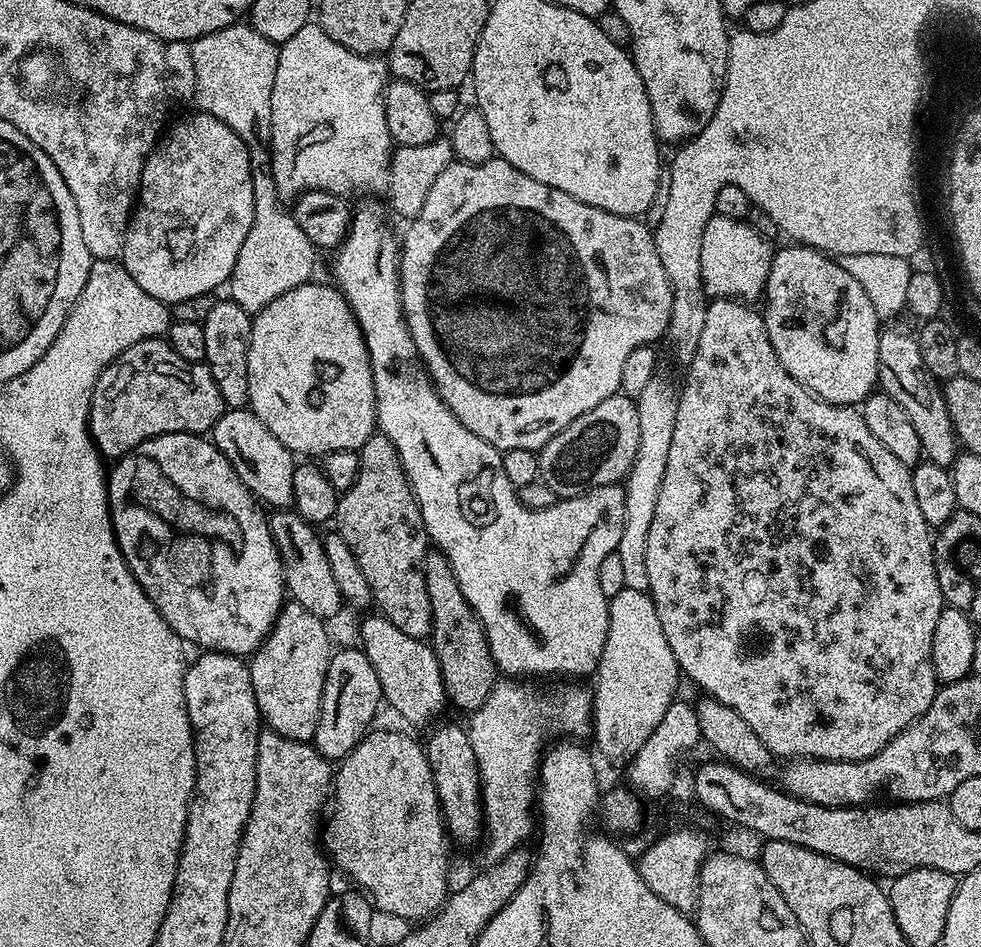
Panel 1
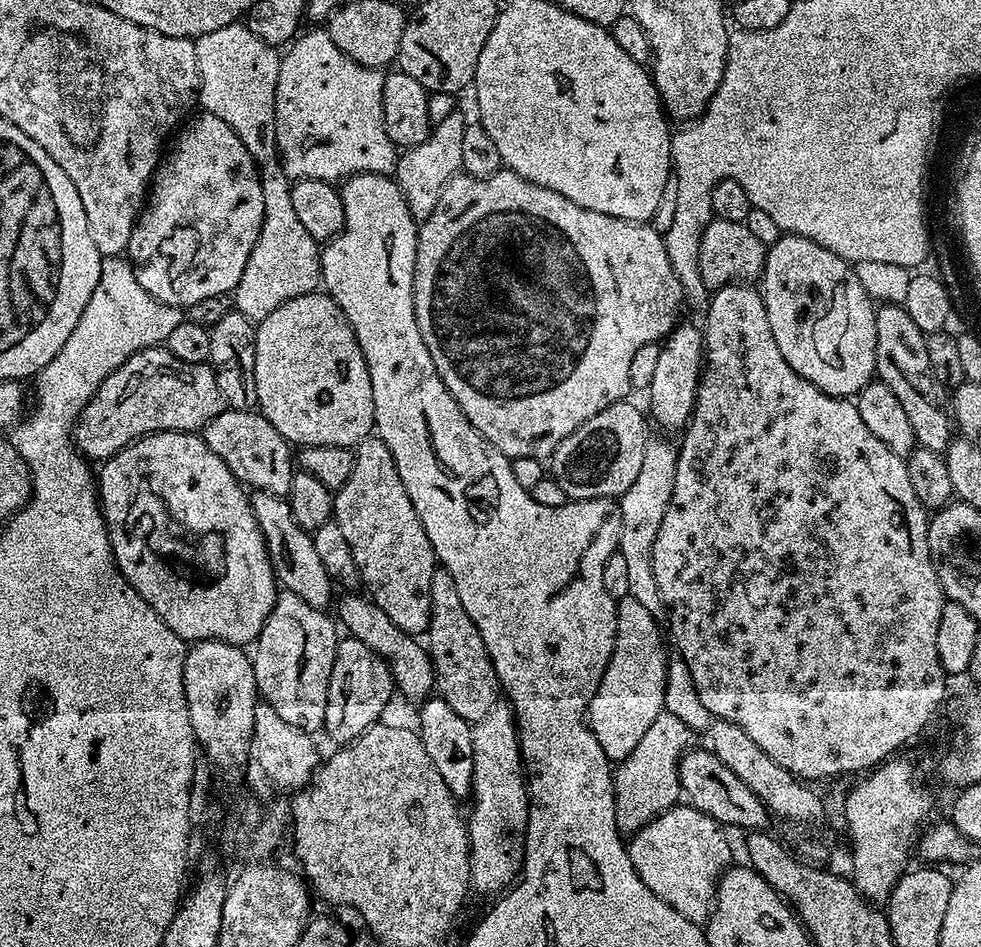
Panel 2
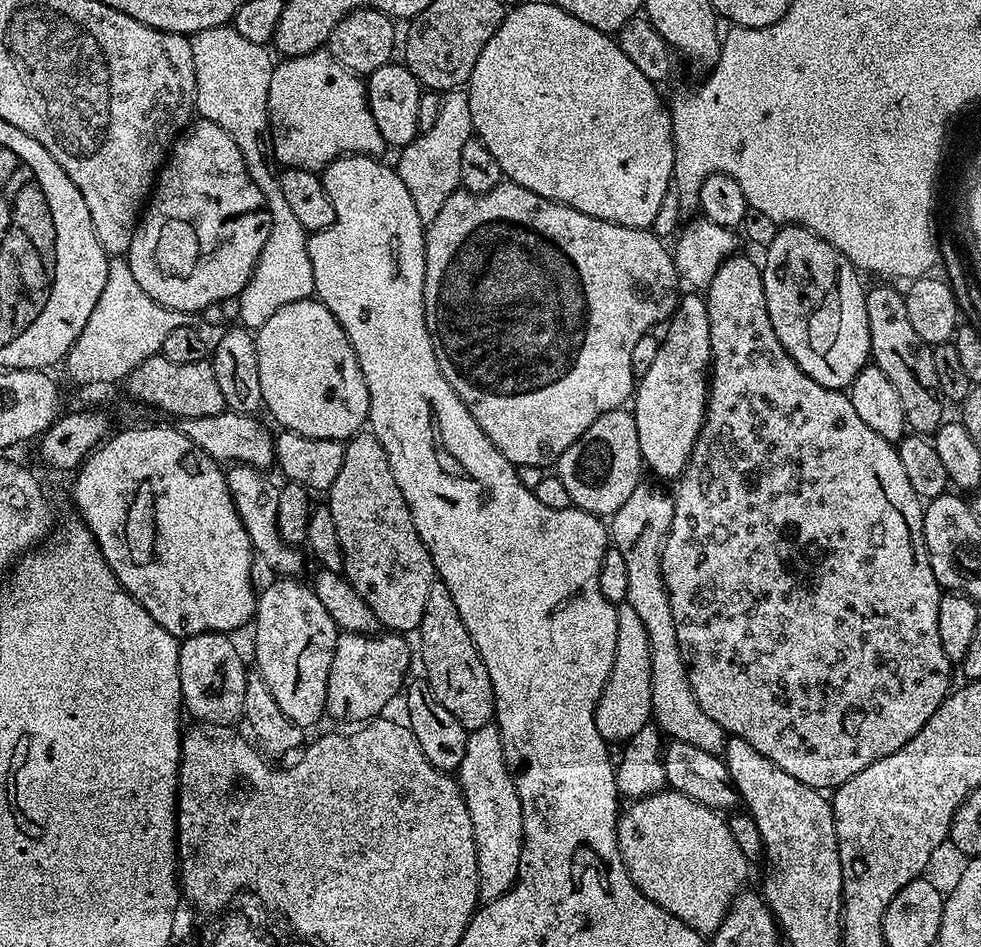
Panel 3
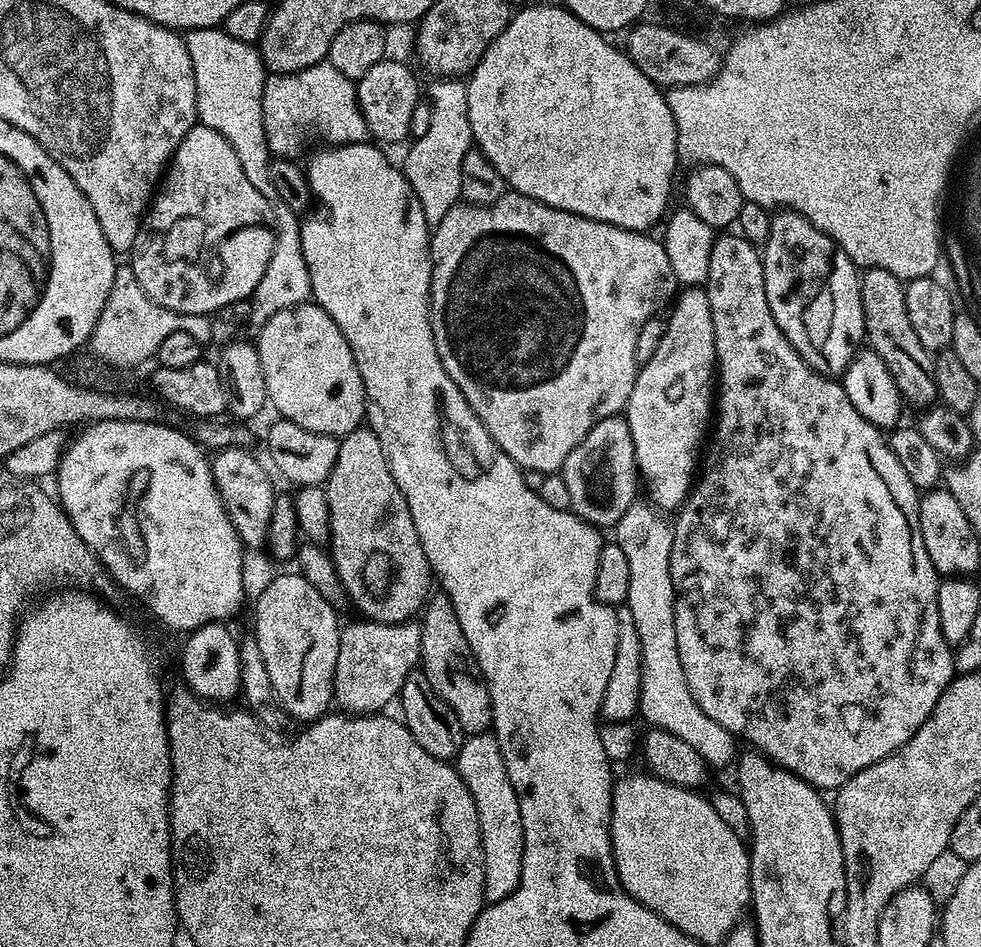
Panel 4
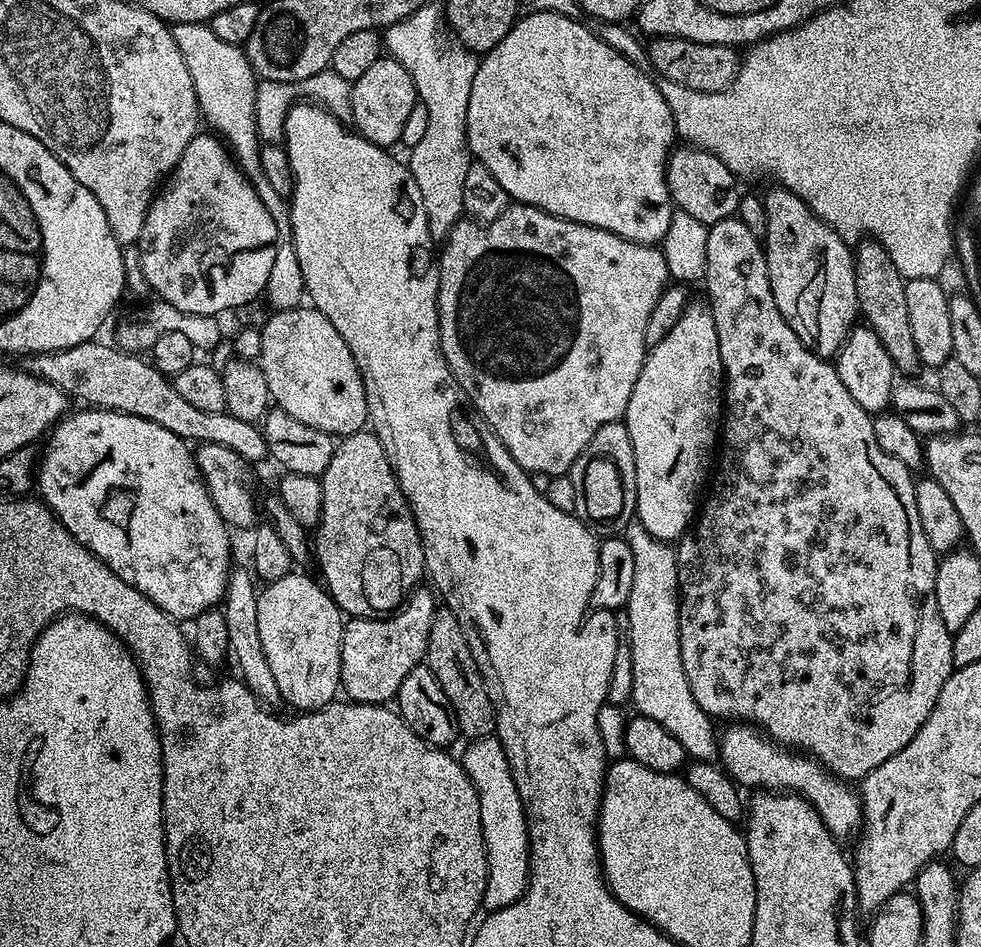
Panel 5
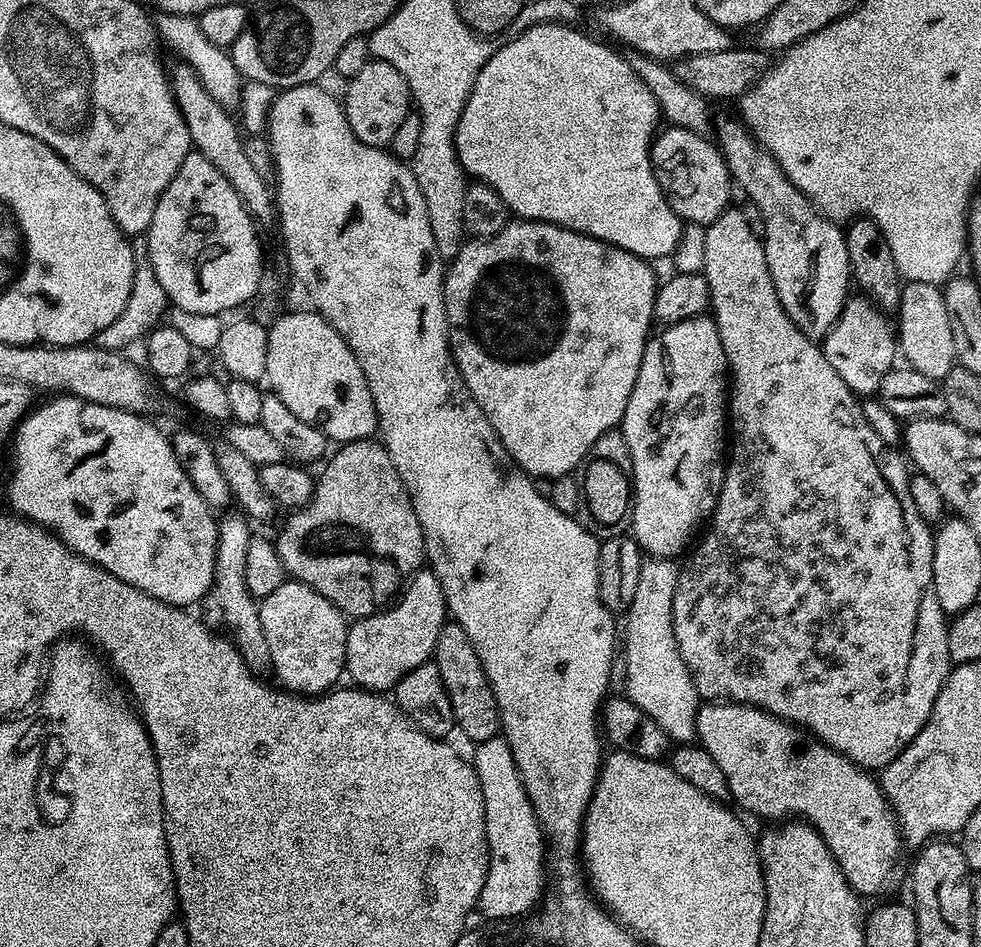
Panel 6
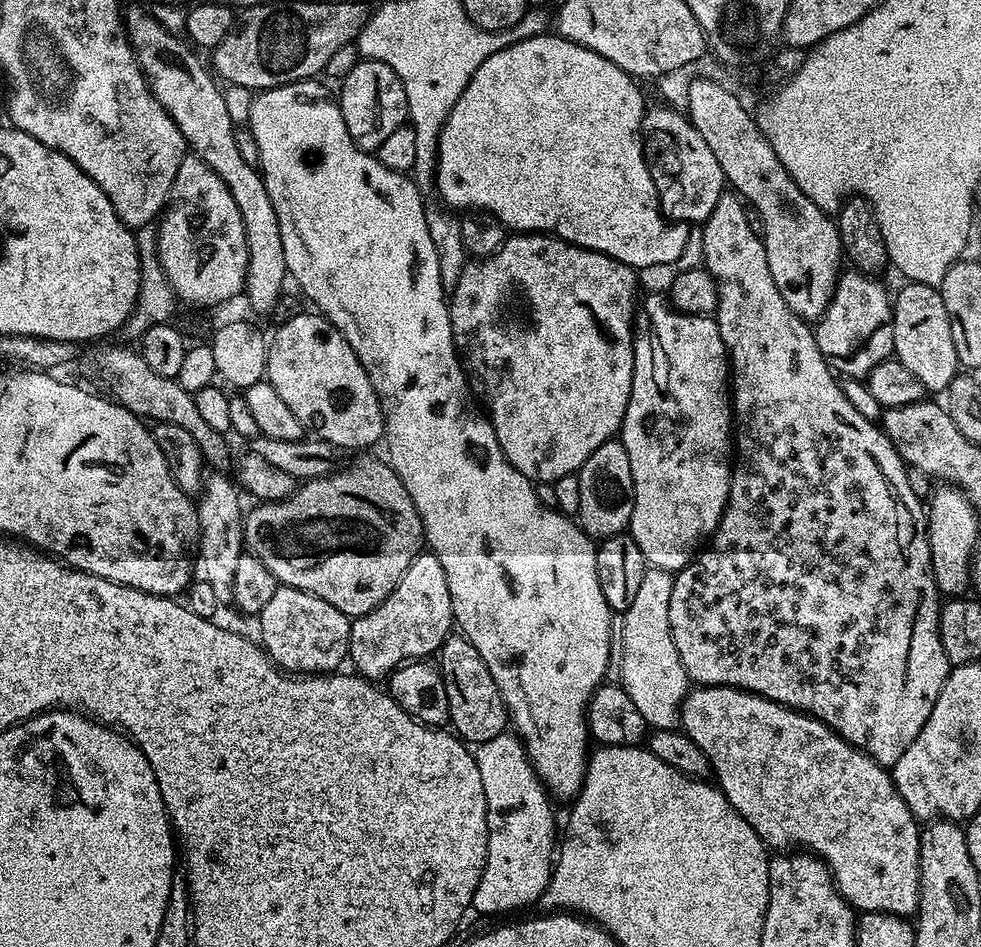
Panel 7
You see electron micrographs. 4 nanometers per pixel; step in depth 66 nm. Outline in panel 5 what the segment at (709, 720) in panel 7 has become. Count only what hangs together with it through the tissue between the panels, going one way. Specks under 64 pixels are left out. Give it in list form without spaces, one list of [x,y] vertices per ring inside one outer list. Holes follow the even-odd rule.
[[[732,722],[719,733],[719,763],[741,789],[775,790],[804,797],[818,810],[822,822],[837,840],[855,837],[862,827],[862,809],[857,789],[847,780],[828,771],[823,764],[807,754],[797,754],[764,735],[759,728],[747,722]]]

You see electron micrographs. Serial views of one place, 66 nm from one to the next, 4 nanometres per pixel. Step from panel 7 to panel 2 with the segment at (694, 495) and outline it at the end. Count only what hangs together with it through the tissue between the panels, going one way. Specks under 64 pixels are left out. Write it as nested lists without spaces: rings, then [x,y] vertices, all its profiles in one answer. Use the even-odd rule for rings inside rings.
[[[677,323],[663,341],[658,354],[658,366],[654,369],[654,378],[646,389],[646,396],[652,403],[651,419],[664,428],[683,429],[692,414],[696,401],[696,388],[700,385],[700,374],[704,358],[704,333],[692,324]]]

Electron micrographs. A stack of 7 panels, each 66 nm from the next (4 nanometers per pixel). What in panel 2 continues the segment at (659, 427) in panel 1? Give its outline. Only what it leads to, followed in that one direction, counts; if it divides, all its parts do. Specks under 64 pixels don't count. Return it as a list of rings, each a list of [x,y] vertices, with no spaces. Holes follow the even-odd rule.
[[[649,439],[646,454],[642,454],[642,466],[638,469],[638,478],[630,485],[626,494],[618,497],[620,505],[620,546],[622,559],[626,562],[626,575],[630,582],[628,595],[633,596],[650,614],[657,618],[665,615],[664,603],[658,594],[658,582],[654,582],[652,551],[654,538],[658,536],[658,526],[662,524],[662,514],[670,502],[674,488],[674,470],[678,448],[675,443],[667,444],[664,440]]]

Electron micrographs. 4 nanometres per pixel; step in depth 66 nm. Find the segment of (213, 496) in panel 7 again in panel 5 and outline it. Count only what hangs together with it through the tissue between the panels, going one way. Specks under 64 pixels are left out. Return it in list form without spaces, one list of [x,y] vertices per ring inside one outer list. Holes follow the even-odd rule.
[[[233,567],[229,571],[228,585],[222,601],[226,631],[230,637],[228,643],[230,660],[236,663],[236,668],[240,671],[237,672],[239,679],[244,681],[250,694],[254,694],[254,698],[258,698],[265,708],[276,710],[281,707],[282,701],[278,681],[275,680],[274,674],[270,670],[270,661],[266,659],[266,650],[262,650],[262,638],[258,635],[258,602],[256,601],[258,584],[253,573],[247,567],[244,568]]]

